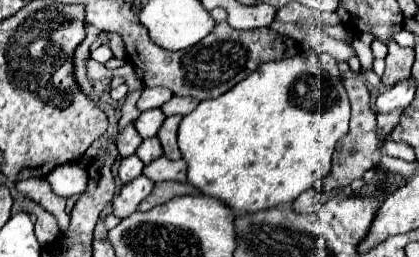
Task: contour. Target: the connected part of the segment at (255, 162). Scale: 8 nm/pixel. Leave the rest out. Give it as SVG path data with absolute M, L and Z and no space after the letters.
M315 52L295 54L295 56L283 58L279 62L265 62L263 66L259 66L259 70L255 70L255 74L251 74L249 78L239 82L227 94L221 94L219 98L213 98L213 100L203 100L191 114L187 114L181 120L179 150L183 154L183 160L187 160L187 180L191 186L201 190L203 194L223 200L235 212L257 212L257 210L267 210L267 208L273 208L279 204L293 202L301 192L313 188L313 184L331 170L331 156L335 152L337 142L349 132L349 118L351 118L351 104L349 104L349 96L347 96L345 86L341 84L339 78L331 78L327 72L321 70Z

